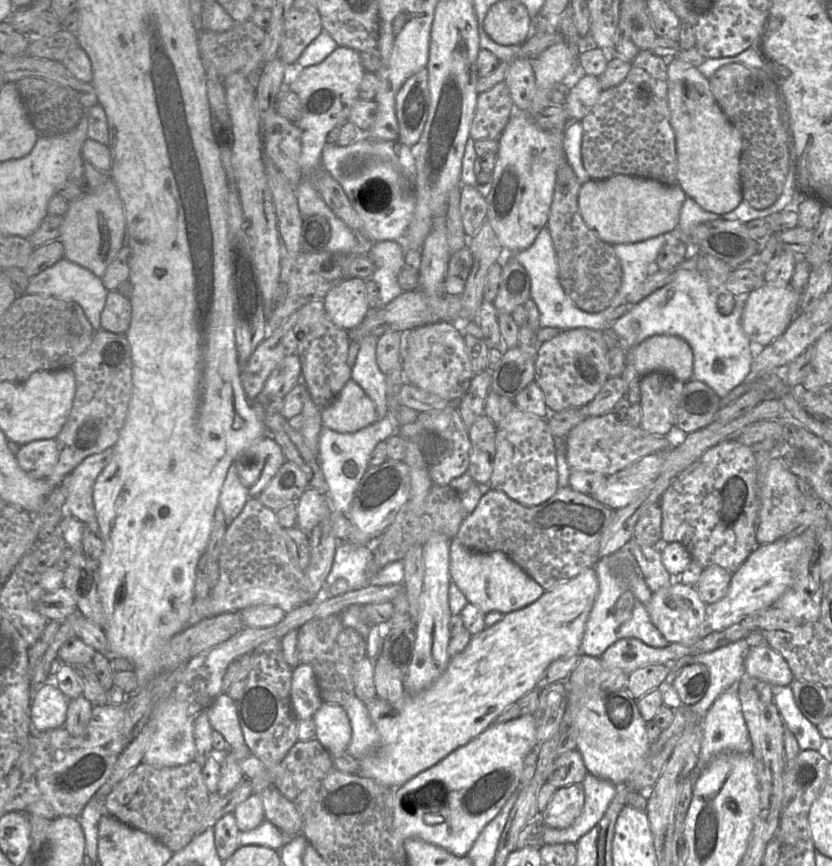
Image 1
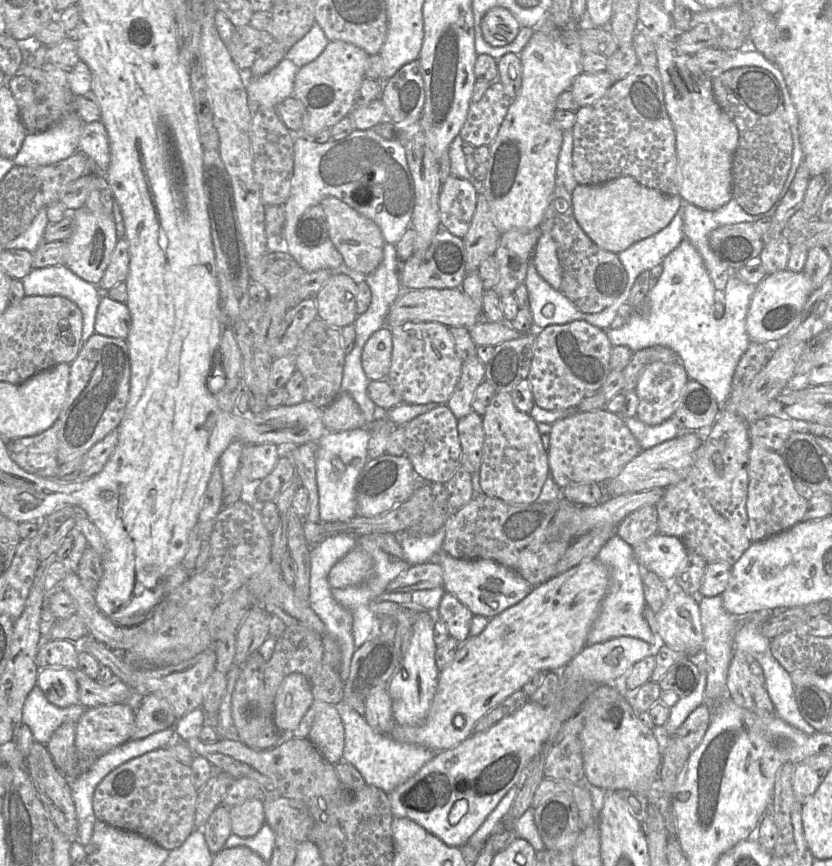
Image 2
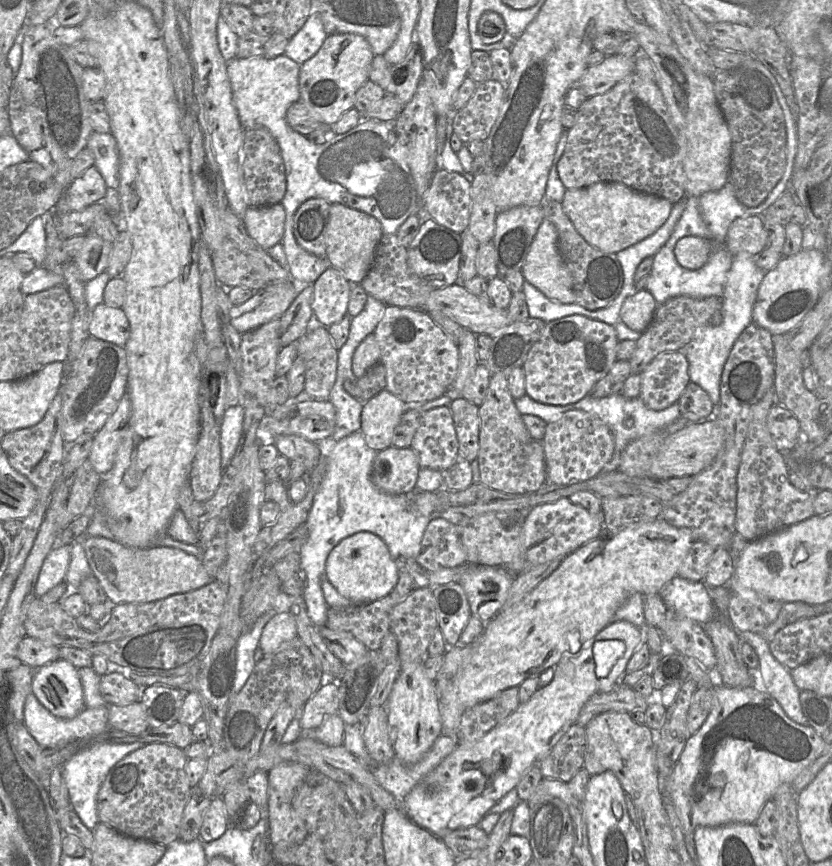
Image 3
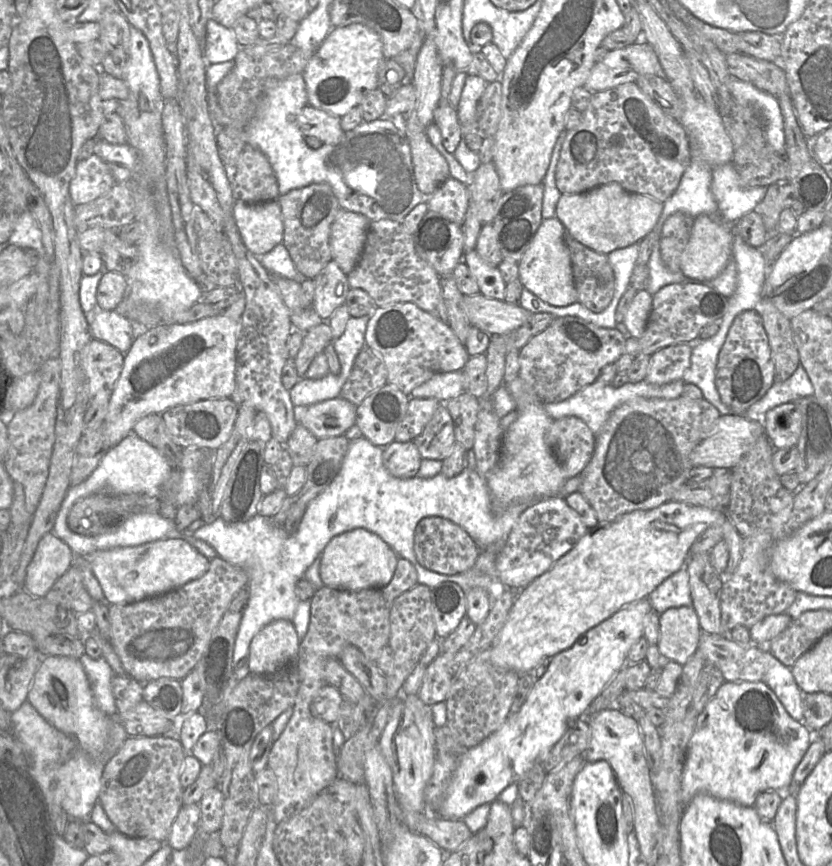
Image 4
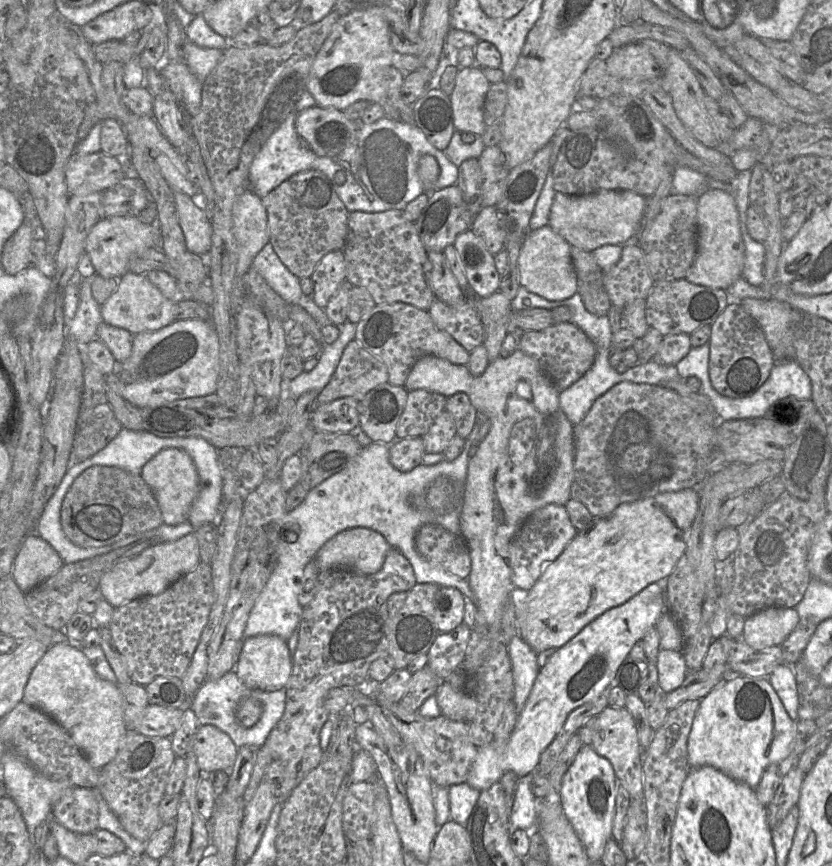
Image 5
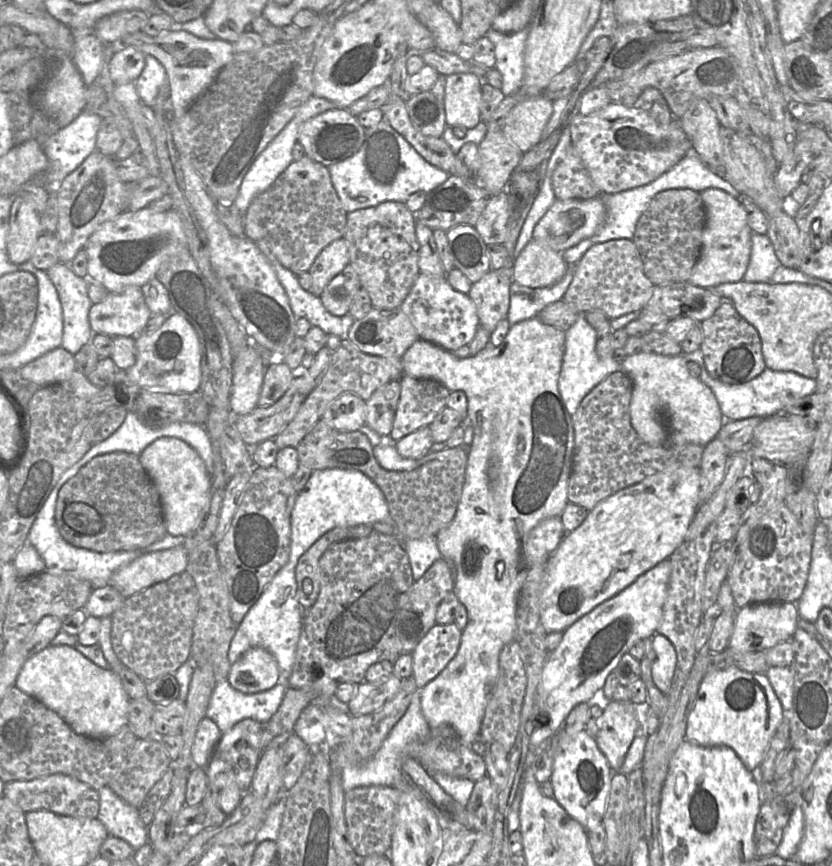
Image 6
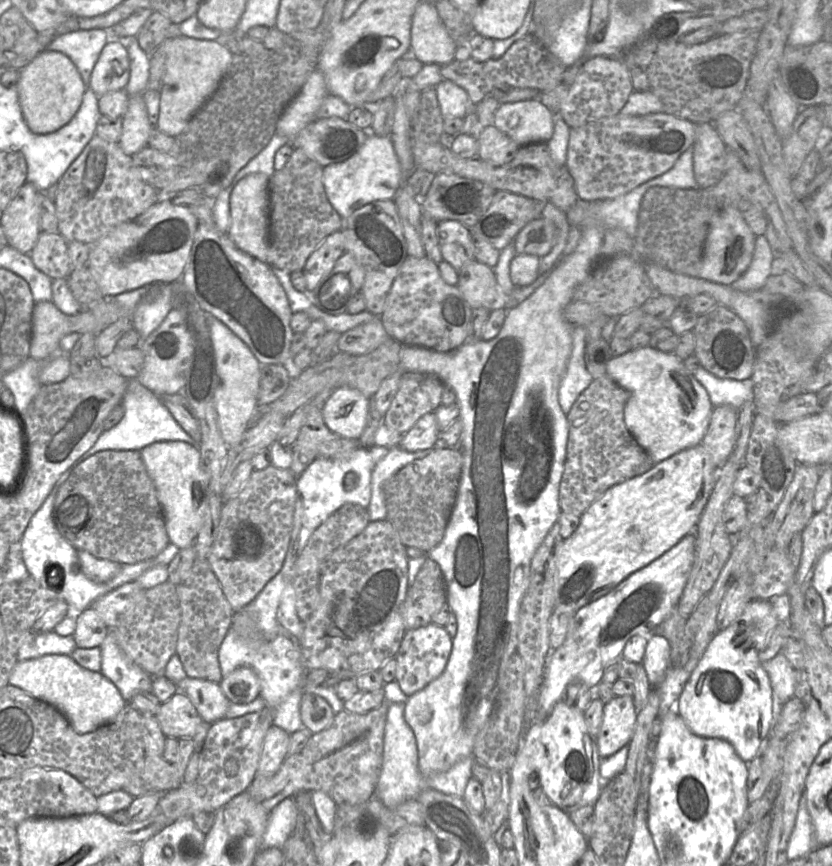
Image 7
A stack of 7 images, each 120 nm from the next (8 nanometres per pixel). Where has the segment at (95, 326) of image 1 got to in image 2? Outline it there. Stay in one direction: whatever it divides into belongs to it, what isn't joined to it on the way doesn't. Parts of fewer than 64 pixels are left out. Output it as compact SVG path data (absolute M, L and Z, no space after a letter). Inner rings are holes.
M54 265L32 269L23 279L25 296L62 296L74 302L82 313L82 344L94 333L96 311L100 302L101 292L99 287L84 281L75 275L66 265Z

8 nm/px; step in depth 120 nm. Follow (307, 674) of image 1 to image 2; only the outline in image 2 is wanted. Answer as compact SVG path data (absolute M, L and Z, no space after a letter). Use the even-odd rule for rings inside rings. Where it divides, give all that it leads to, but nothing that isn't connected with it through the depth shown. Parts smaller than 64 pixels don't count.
M300 673L284 678L275 697L274 723L282 735L291 735L308 711L314 697L308 679Z

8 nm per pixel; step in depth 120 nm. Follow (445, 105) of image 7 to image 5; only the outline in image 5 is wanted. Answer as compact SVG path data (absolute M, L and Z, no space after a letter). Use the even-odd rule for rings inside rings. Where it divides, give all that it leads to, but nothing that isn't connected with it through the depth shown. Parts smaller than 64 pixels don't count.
M478 65L459 69L449 97L457 131L472 132L478 136L485 132L483 107L490 84Z

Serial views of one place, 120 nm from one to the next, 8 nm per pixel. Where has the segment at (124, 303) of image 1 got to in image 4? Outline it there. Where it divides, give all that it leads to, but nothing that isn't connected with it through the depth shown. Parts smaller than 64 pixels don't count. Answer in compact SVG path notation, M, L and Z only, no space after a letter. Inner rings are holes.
M99 310L90 326L93 339L105 342L121 353L130 350L136 338L136 325L116 310Z

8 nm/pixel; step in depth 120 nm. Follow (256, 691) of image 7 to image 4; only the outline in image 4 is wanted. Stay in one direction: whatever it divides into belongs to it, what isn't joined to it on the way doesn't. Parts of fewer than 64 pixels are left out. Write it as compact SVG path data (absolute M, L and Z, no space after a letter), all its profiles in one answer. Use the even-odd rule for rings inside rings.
M272 621L251 640L248 656L250 673L273 674L293 664L300 642L293 621Z

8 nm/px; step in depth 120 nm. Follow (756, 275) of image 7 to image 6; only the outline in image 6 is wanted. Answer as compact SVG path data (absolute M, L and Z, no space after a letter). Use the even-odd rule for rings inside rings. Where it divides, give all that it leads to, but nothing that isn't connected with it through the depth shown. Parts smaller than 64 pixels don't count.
M752 233L750 261L743 281L768 283L780 265L768 236Z

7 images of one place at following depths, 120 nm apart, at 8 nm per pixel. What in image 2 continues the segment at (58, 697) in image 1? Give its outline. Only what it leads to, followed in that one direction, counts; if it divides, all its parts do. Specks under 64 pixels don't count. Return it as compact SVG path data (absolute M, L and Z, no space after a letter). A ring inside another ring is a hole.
M38 686L28 694L22 721L31 730L35 741L47 744L53 733L65 722L77 723L86 708L80 703L60 708L50 703Z

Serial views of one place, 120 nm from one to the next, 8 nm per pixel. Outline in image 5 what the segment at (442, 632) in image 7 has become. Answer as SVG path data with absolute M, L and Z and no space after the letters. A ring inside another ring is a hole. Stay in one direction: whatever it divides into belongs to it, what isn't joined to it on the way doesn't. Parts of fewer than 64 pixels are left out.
M462 622L449 632L439 633L427 652L427 666L443 680L460 668L467 652L471 629Z

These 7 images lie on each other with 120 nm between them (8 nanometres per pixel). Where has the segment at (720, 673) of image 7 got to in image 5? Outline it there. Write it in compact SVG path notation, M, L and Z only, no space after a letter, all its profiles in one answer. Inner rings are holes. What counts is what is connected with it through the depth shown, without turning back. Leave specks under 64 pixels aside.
M765 608L745 619L741 640L754 648L780 646L799 621L794 608ZM750 677L729 679L699 701L687 741L689 770L711 766L756 789L762 773L770 764L780 766L791 755L796 722L787 714L775 690L766 680Z

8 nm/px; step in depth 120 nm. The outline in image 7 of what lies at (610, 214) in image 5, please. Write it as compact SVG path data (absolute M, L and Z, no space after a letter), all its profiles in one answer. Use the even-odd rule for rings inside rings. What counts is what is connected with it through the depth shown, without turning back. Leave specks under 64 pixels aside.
M547 203L541 217L528 223L514 238L516 254L543 257L559 241L567 241L569 229L566 213Z

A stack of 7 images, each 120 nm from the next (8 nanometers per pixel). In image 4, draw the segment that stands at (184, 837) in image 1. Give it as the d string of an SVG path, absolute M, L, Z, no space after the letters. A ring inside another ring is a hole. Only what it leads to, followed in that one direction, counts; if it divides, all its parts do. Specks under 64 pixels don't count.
M129 736L106 762L101 777L99 802L117 831L131 838L166 842L183 805L180 782L187 755L175 736Z

